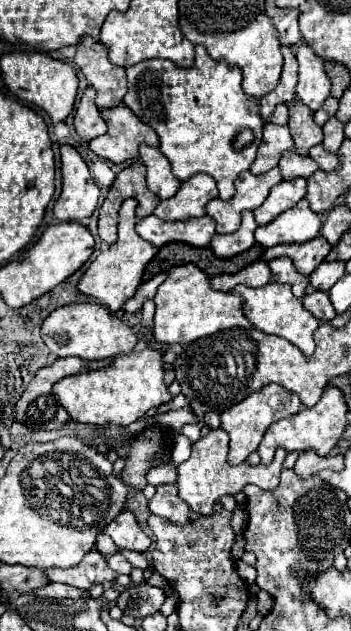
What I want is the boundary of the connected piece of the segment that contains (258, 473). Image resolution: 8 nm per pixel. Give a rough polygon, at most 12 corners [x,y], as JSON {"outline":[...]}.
{"outline":[[211,429],[177,467],[179,497],[211,515],[249,483],[279,485],[285,449],[269,467],[229,465],[229,435]]}

